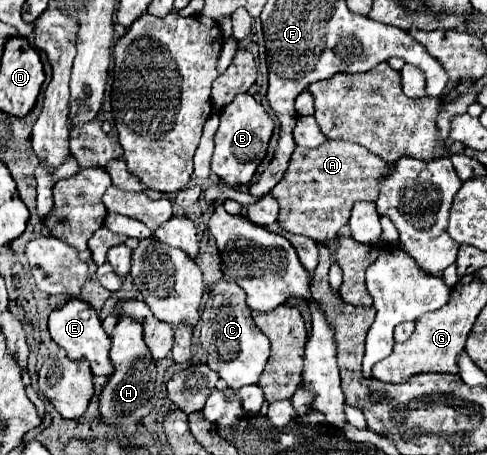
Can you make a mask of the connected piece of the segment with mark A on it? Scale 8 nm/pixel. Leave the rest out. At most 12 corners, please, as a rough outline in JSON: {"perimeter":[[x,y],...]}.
{"perimeter":[[346,140],[298,146],[280,228],[334,240],[392,166]]}

